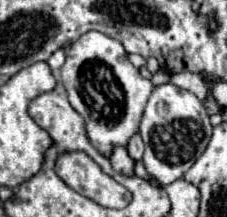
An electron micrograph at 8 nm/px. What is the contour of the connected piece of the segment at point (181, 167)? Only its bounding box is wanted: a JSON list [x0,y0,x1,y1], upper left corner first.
[139,82,211,186]

